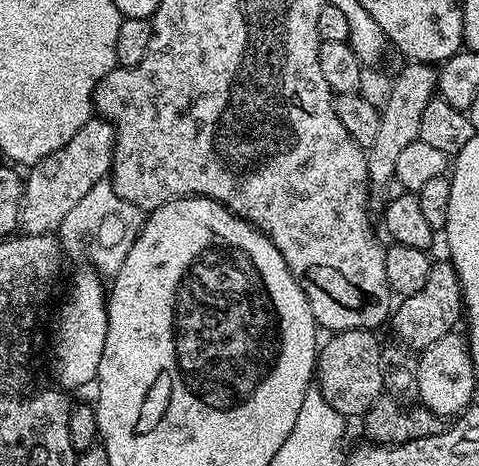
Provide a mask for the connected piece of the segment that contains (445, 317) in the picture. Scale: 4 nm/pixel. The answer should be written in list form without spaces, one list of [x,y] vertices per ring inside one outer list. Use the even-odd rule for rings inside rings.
[[[450,262],[433,263],[430,274],[426,277],[426,286],[418,290],[418,294],[403,297],[395,305],[390,317],[390,328],[396,331],[395,339],[406,348],[423,350],[429,348],[438,338],[453,331],[456,323],[462,320],[462,297],[460,295],[460,279]]]

